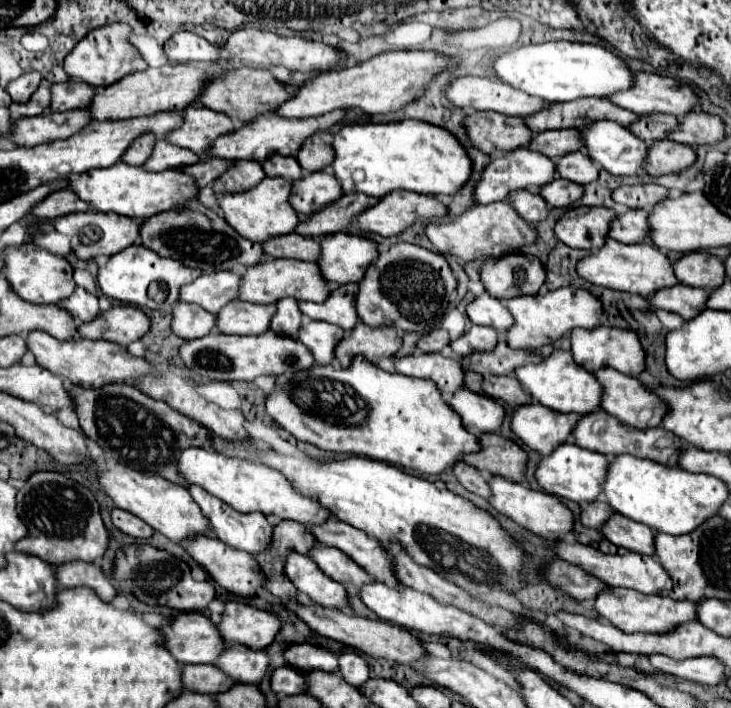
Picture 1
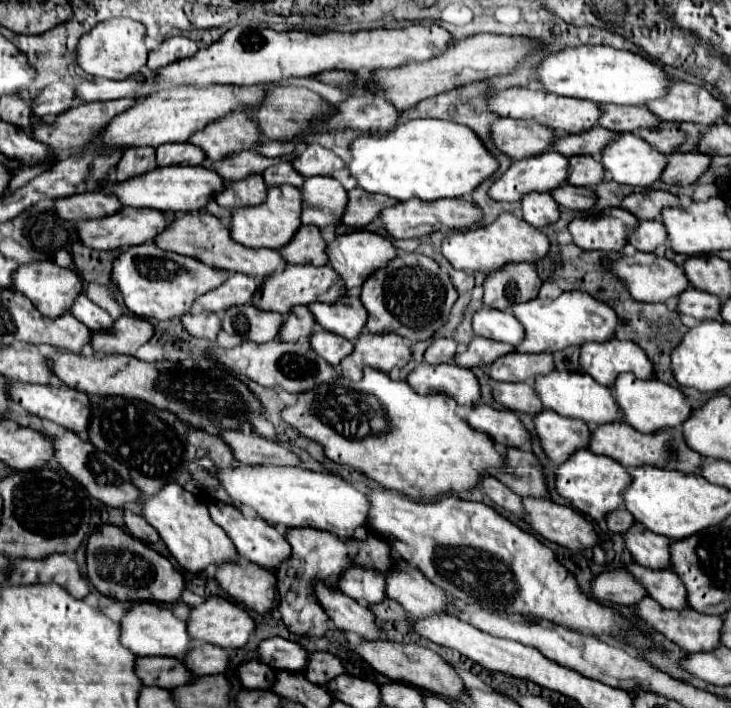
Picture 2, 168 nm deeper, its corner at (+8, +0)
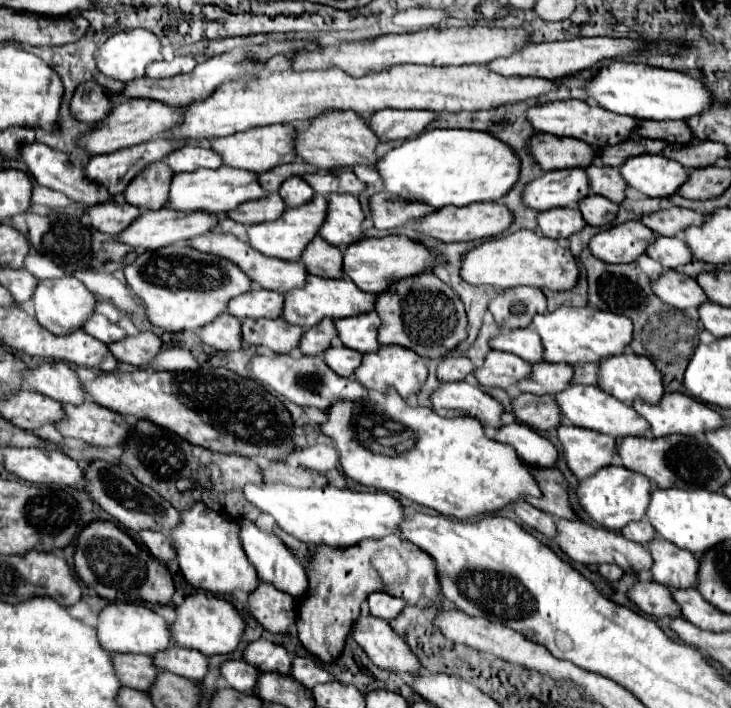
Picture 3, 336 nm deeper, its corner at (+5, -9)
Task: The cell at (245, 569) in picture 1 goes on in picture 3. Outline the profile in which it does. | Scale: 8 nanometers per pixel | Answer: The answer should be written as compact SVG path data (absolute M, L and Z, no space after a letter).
M260 582L250 594L250 612L268 632L274 634L288 632L296 622L294 598L268 582Z

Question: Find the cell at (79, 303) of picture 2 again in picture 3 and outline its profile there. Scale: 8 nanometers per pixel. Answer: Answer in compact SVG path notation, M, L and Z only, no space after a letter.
M94 314L94 316L84 324L84 330L86 330L90 336L102 340L104 344L112 344L112 342L116 342L116 340L126 338L126 330L122 330L118 324L110 322L110 320L108 320L106 316L102 316L102 314Z

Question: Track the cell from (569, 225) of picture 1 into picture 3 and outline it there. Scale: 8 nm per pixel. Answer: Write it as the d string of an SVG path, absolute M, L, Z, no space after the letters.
M626 222L596 234L590 242L590 250L602 262L628 264L636 262L638 256L646 252L652 238L658 238L656 232L646 228L642 222Z

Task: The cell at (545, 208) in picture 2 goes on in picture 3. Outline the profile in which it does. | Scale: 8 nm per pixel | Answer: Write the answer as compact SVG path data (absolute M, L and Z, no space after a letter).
M552 208L552 210L540 212L538 226L544 236L560 240L560 238L570 238L572 234L580 232L586 226L586 222L580 210L576 208Z

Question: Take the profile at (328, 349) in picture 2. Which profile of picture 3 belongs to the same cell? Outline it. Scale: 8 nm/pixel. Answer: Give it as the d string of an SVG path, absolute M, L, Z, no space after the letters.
M328 348L324 352L324 362L328 362L328 366L336 374L348 378L354 374L356 366L360 366L362 354L356 350L350 350L350 348Z

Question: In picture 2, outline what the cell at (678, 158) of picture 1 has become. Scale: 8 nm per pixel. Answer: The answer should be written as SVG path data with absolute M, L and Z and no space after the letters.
M689 151L689 153L671 153L667 155L667 165L661 173L661 181L667 185L689 185L693 183L711 163L711 157Z

